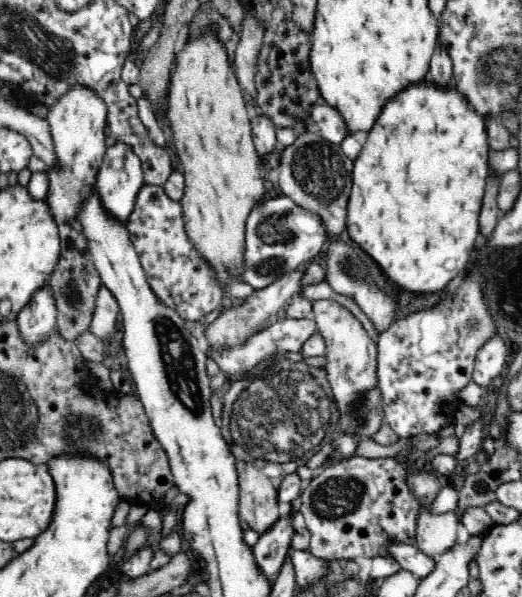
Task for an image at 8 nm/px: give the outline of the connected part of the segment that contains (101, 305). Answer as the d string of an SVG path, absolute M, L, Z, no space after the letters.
M105 286L99 287L95 299L95 310L90 322L90 329L97 338L103 337L107 340L112 338L115 331L120 329L120 308L113 293Z

